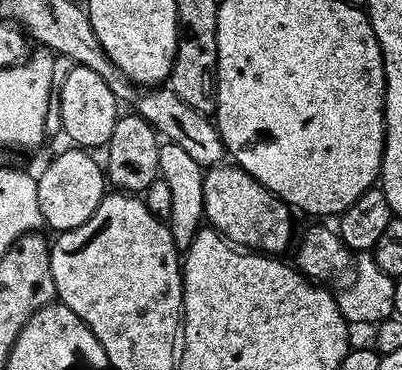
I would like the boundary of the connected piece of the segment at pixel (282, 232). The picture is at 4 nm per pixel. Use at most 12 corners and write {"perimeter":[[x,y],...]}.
{"perimeter":[[233,163],[205,170],[205,220],[231,245],[282,255],[290,206]]}

